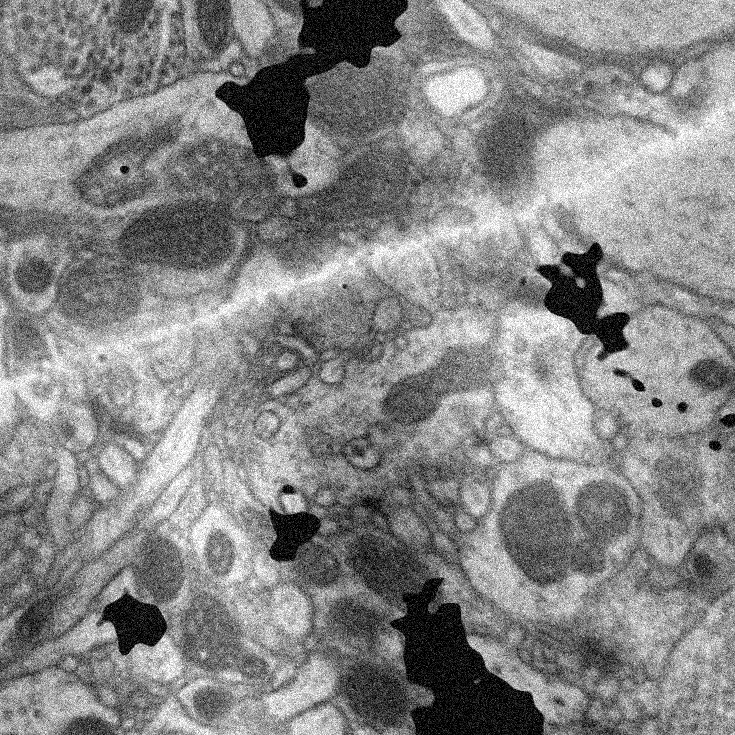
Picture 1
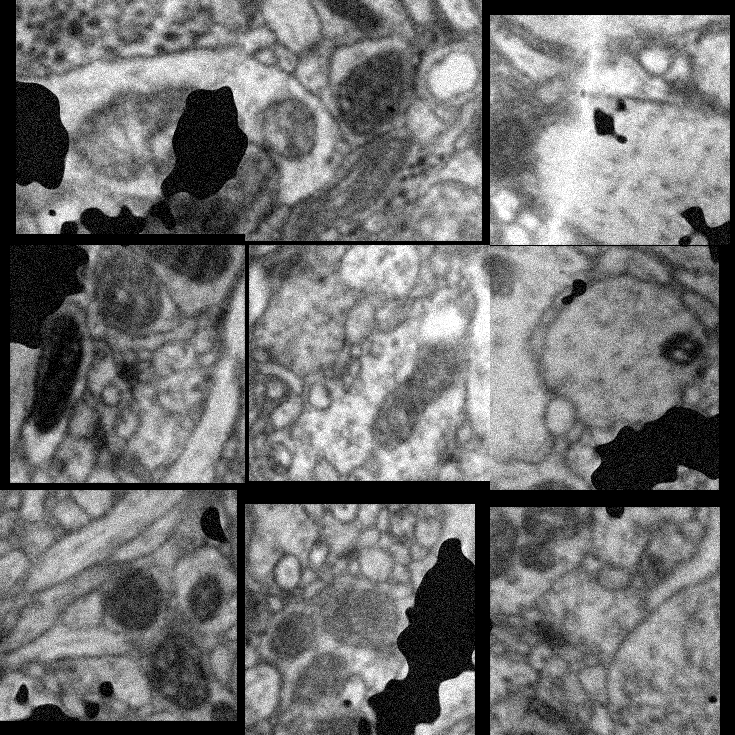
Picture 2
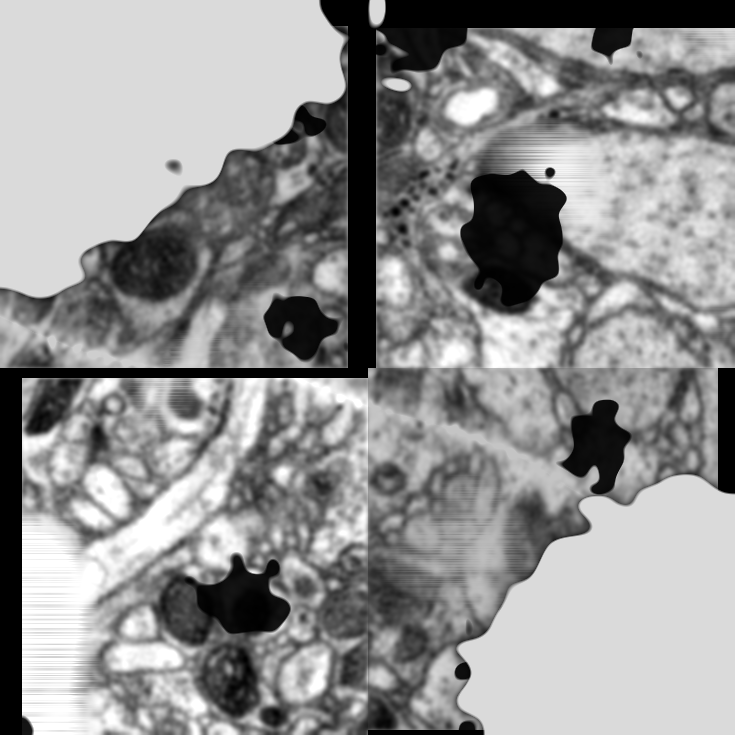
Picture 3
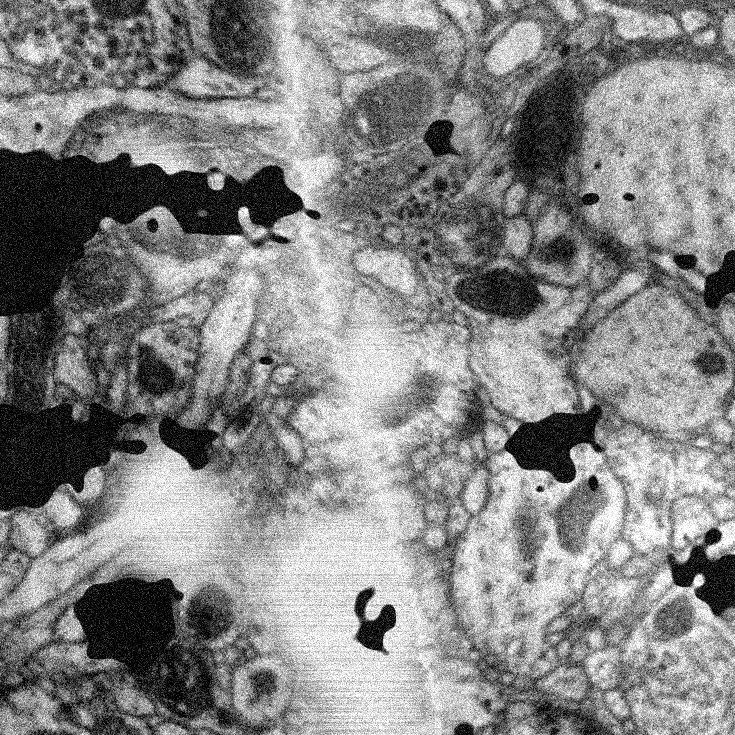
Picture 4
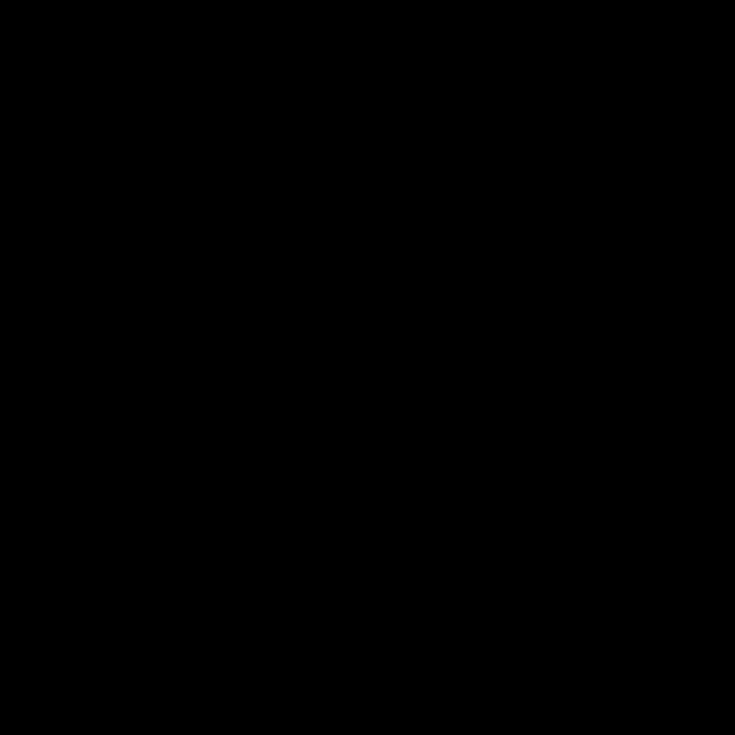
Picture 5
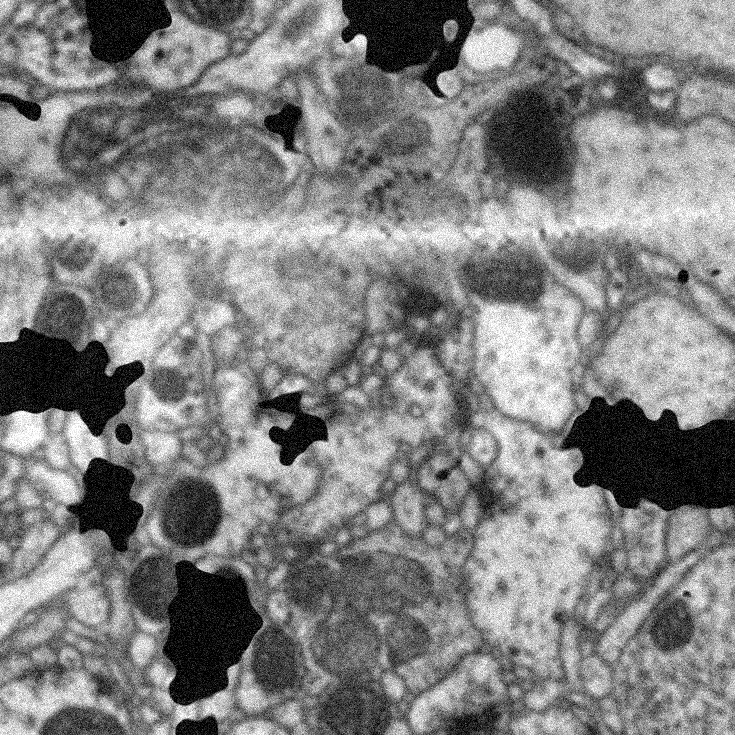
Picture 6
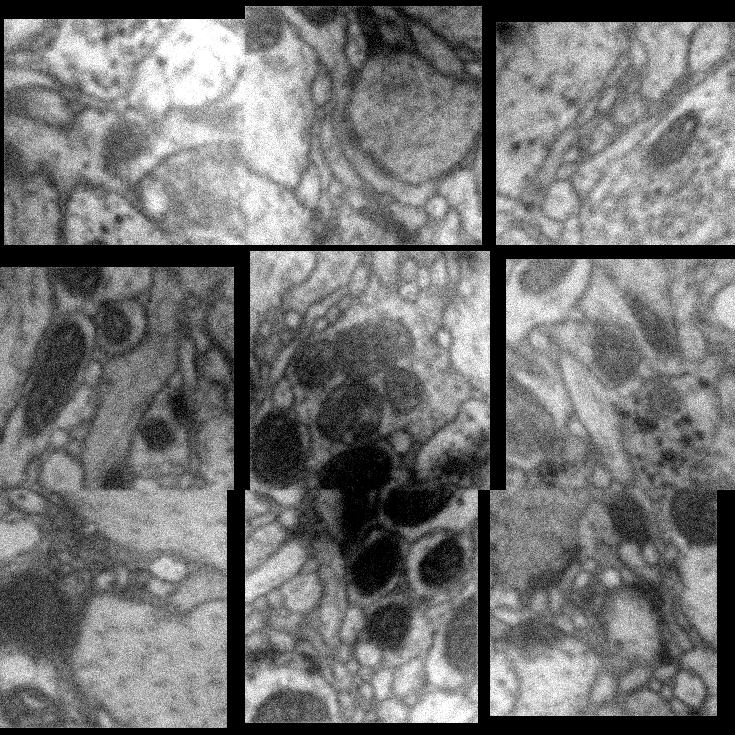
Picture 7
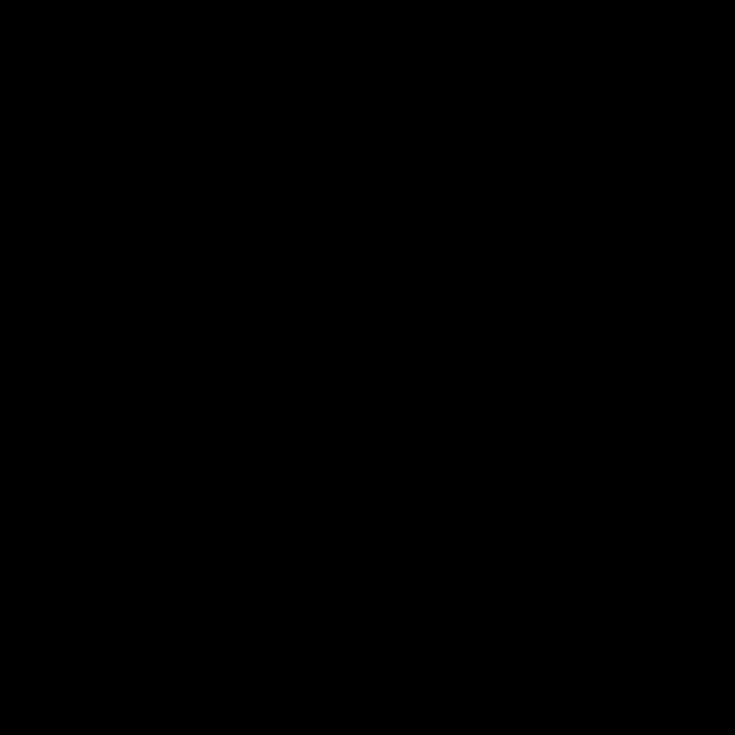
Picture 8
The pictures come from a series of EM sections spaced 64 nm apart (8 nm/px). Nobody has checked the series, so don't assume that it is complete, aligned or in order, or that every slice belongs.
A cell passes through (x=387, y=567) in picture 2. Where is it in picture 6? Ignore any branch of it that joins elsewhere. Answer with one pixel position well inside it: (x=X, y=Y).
(x=408, y=508)

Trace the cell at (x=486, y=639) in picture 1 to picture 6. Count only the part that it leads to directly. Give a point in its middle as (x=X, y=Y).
(x=474, y=693)

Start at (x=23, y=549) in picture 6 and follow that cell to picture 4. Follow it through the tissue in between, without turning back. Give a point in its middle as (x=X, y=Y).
(x=9, y=576)

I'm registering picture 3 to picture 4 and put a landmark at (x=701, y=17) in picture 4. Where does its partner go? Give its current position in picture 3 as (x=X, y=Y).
(x=687, y=96)

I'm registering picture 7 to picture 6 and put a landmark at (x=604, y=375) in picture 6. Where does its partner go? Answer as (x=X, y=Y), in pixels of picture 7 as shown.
(x=340, y=130)

